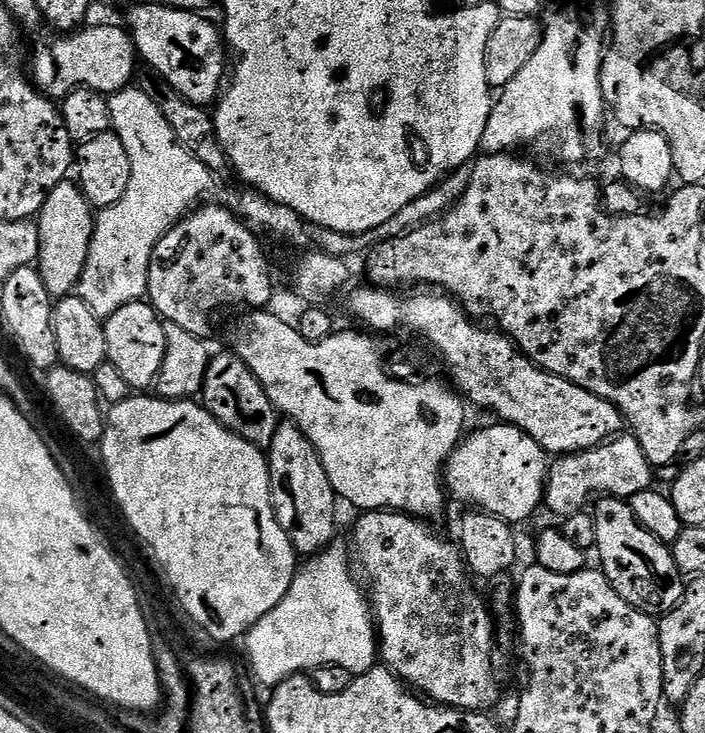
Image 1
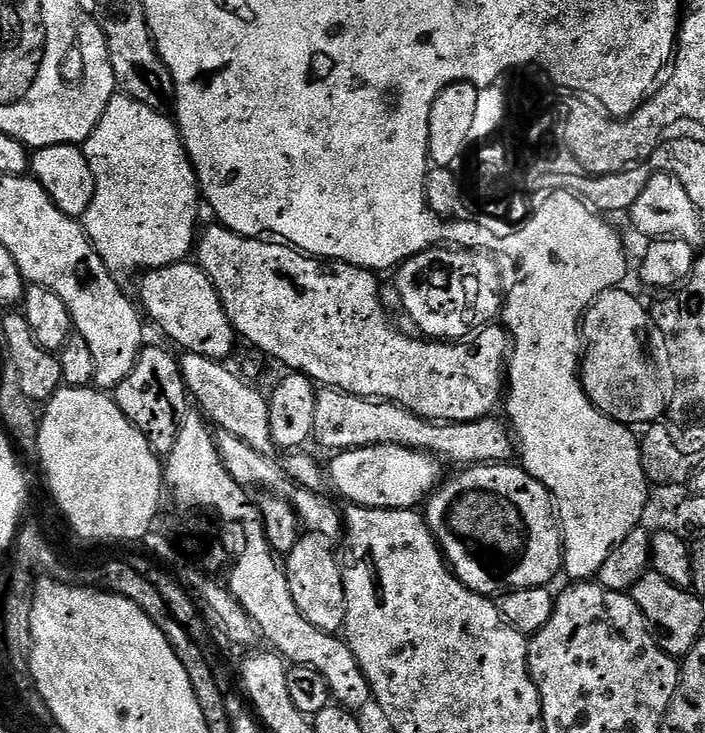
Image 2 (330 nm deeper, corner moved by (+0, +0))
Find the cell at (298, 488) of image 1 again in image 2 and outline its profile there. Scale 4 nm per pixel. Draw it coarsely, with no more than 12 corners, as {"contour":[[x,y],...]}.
{"contour":[[305,531],[286,554],[290,592],[318,630],[346,622],[333,537]]}

